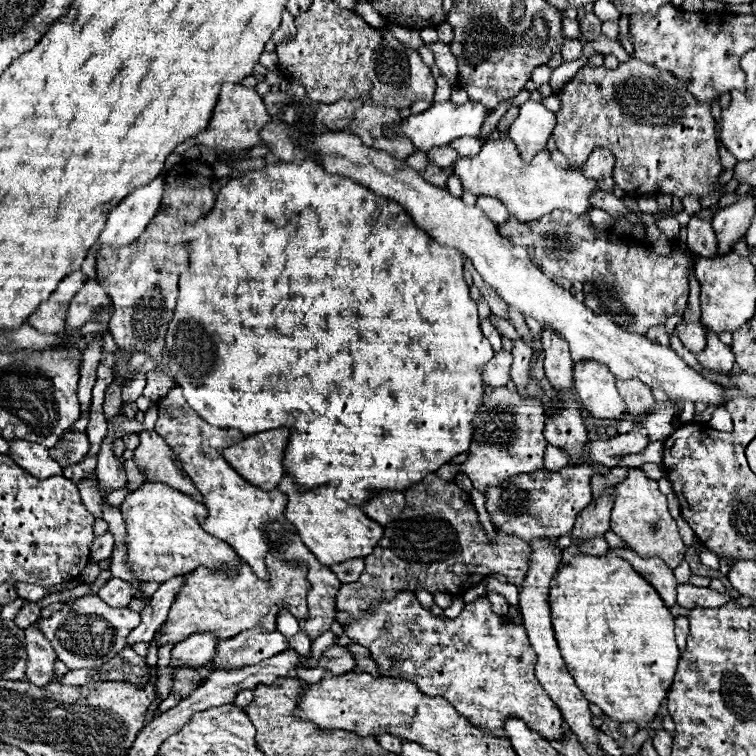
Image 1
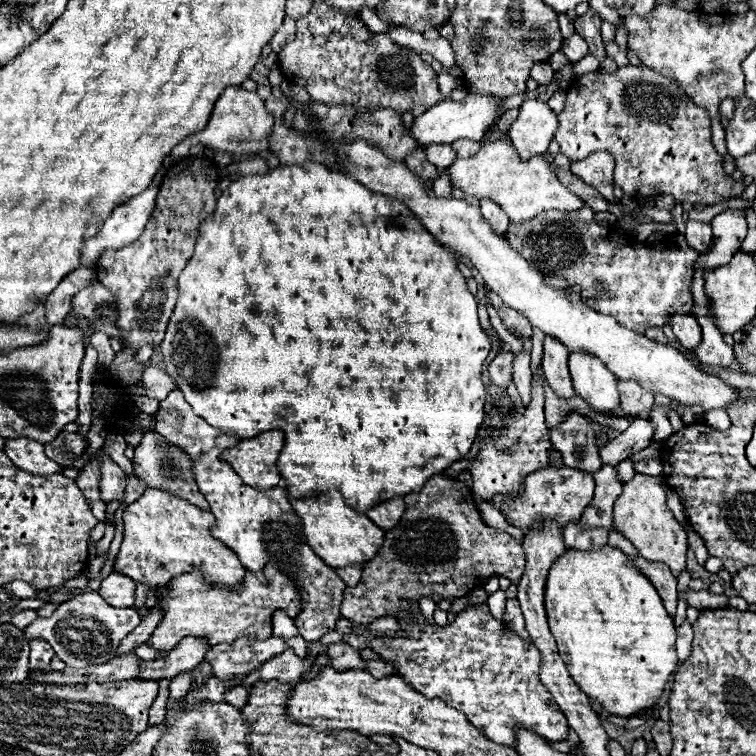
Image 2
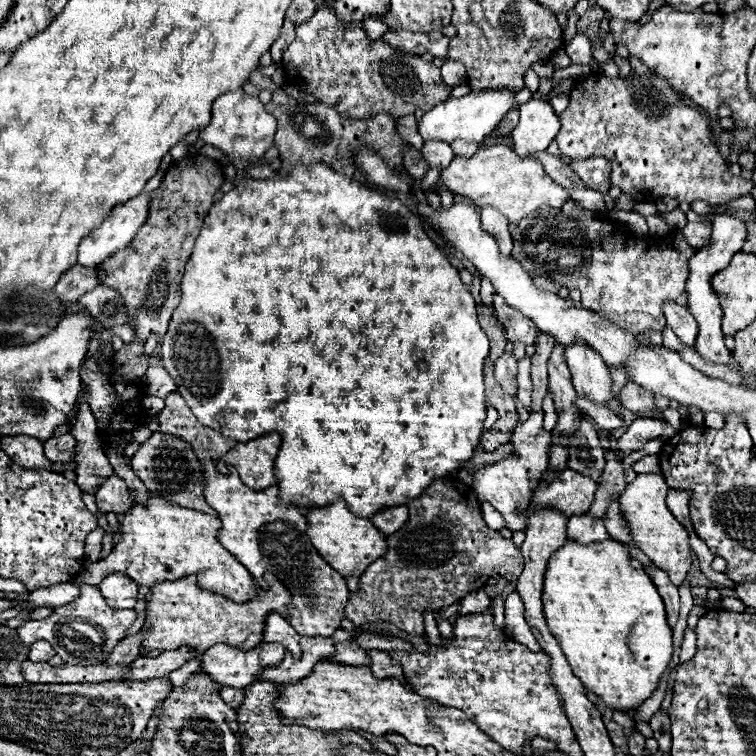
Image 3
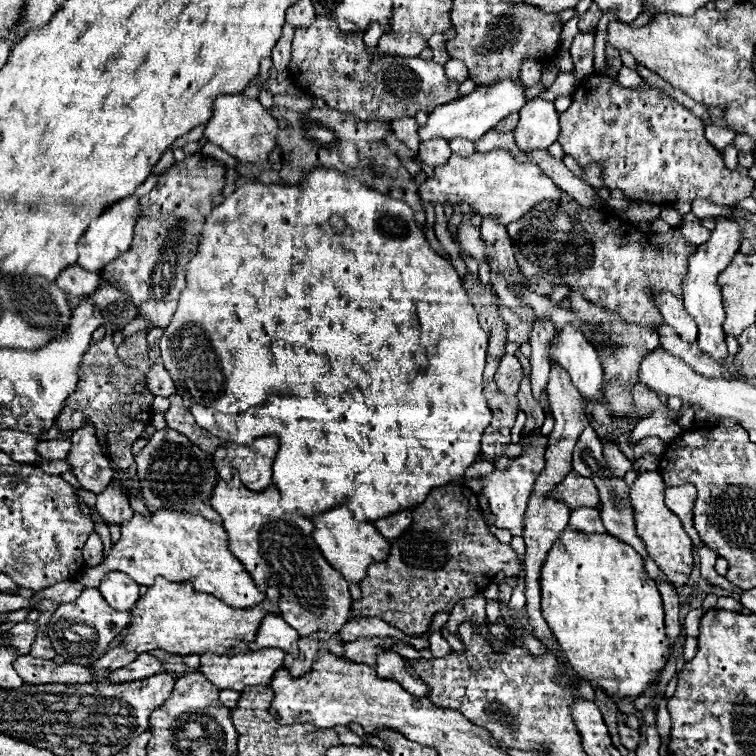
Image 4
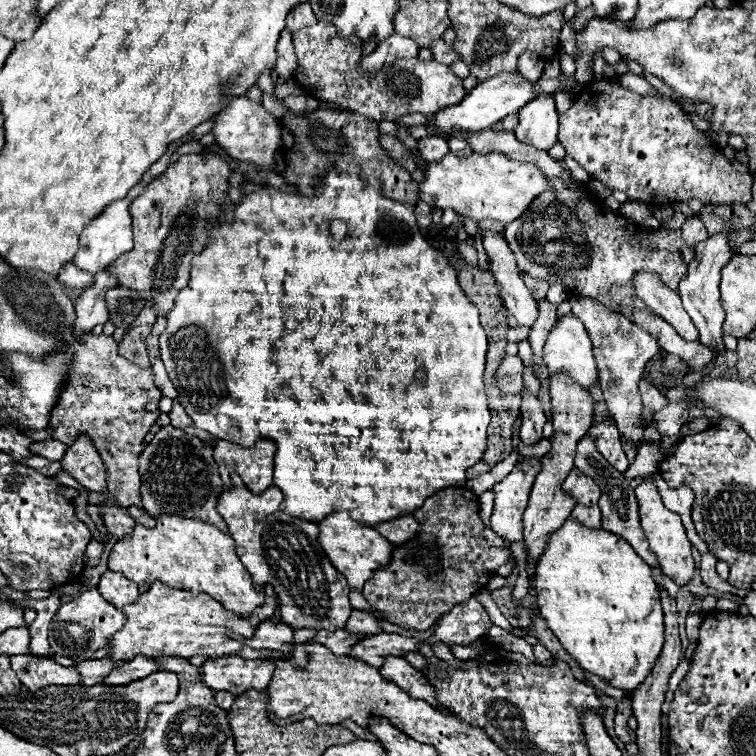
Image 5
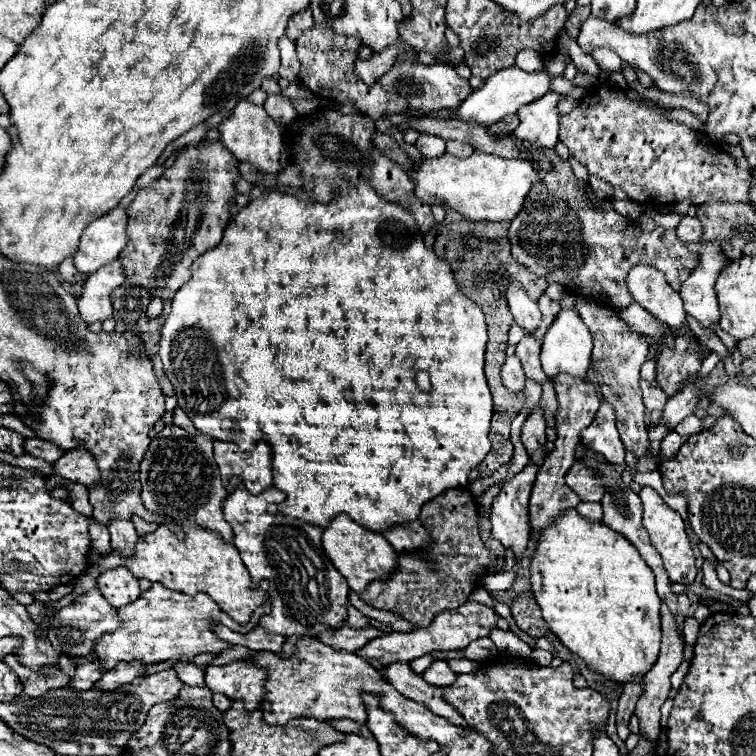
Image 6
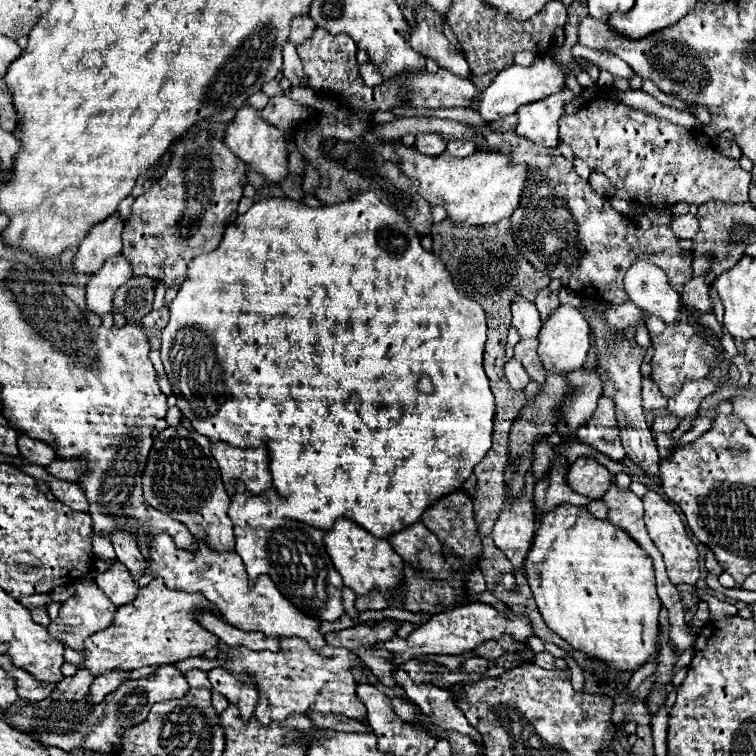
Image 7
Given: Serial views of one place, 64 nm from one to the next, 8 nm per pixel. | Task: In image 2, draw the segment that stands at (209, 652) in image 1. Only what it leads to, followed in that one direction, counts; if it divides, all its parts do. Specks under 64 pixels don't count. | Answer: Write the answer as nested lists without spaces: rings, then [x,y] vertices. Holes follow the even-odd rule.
[[[188,636],[184,638],[166,658],[148,660],[140,664],[140,680],[162,680],[162,678],[174,678],[180,672],[194,670],[200,666],[206,658],[210,644],[204,638]]]

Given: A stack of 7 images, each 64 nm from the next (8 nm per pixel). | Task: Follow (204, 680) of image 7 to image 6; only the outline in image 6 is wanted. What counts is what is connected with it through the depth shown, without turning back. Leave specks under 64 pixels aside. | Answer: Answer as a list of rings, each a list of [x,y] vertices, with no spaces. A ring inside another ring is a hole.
[[[174,662],[172,668],[176,670],[176,674],[180,676],[180,680],[188,686],[206,686],[204,684],[204,670],[194,666],[194,664],[188,664],[188,662]]]

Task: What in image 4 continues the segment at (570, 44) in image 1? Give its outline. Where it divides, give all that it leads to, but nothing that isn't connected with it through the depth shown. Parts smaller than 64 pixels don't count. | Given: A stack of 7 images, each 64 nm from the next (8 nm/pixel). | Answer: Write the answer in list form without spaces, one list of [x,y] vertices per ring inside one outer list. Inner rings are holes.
[[[578,32],[578,36],[574,38],[572,46],[570,46],[570,54],[574,60],[574,74],[578,80],[584,80],[594,72],[594,34],[582,34]]]

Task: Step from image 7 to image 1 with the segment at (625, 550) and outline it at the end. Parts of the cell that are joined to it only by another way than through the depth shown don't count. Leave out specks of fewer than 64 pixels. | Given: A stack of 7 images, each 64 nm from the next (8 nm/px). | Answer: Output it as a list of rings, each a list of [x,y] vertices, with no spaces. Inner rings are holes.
[[[610,552],[598,558],[580,554],[570,564],[558,568],[550,586],[550,612],[562,658],[586,700],[600,706],[616,722],[636,722],[638,730],[648,728],[670,690],[680,658],[674,640],[674,616],[656,596],[656,590],[640,574],[632,572],[626,560]]]

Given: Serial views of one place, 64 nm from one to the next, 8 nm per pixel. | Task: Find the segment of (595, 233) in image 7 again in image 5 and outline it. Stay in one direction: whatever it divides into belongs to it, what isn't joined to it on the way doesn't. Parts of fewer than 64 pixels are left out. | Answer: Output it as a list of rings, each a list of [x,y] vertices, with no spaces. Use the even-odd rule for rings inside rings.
[[[552,178],[550,186],[554,192],[544,192],[536,198],[504,232],[522,272],[550,284],[560,282],[572,292],[592,298],[626,318],[632,318],[636,310],[650,312],[632,288],[636,272],[654,272],[670,290],[678,288],[690,260],[694,260],[694,248],[684,244],[678,230],[660,228],[650,232],[638,226],[628,228],[630,222],[612,212],[600,198],[596,198],[596,204],[590,196],[578,198],[558,178]]]

